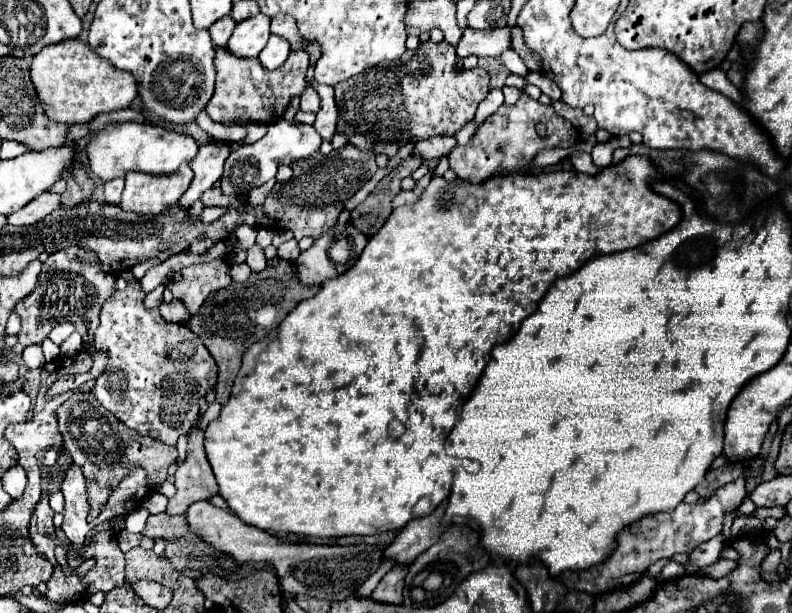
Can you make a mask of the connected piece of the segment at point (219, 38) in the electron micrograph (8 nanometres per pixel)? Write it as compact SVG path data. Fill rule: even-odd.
M226 16L226 18L214 22L214 24L208 28L208 30L210 30L210 36L214 38L214 44L216 44L216 46L226 44L226 40L230 38L230 32L234 30L234 24L236 24L236 22L234 22L230 16Z

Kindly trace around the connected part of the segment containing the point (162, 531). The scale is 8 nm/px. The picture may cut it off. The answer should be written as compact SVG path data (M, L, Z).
M152 514L146 522L146 528L142 532L148 538L166 538L168 546L166 546L166 556L170 560L172 566L184 566L186 556L190 554L208 554L214 558L216 548L202 542L200 536L196 536L194 532L190 532L190 524L186 520L186 516L166 516L166 514Z

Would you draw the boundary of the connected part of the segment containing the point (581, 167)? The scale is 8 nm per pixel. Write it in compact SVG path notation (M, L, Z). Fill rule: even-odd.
M574 152L574 156L570 158L570 162L572 162L572 168L574 168L574 170L584 172L584 174L596 174L596 172L600 170L600 168L596 168L596 166L592 164L590 154L586 154L586 152Z

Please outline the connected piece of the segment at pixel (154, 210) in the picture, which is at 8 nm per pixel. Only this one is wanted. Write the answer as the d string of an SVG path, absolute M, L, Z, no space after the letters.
M182 164L178 176L142 176L142 172L128 172L120 208L124 212L158 216L178 204L190 182L192 170L188 164Z

